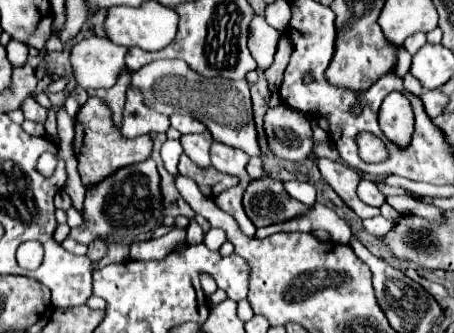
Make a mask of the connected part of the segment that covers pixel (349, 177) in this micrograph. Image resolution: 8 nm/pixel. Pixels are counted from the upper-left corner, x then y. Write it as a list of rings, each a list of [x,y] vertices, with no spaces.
[[[319,158],[317,162],[319,172],[323,180],[337,192],[337,196],[359,216],[359,218],[373,218],[379,214],[379,208],[367,206],[357,198],[357,184],[359,184],[359,174],[353,172],[347,164],[329,160],[329,158]]]

